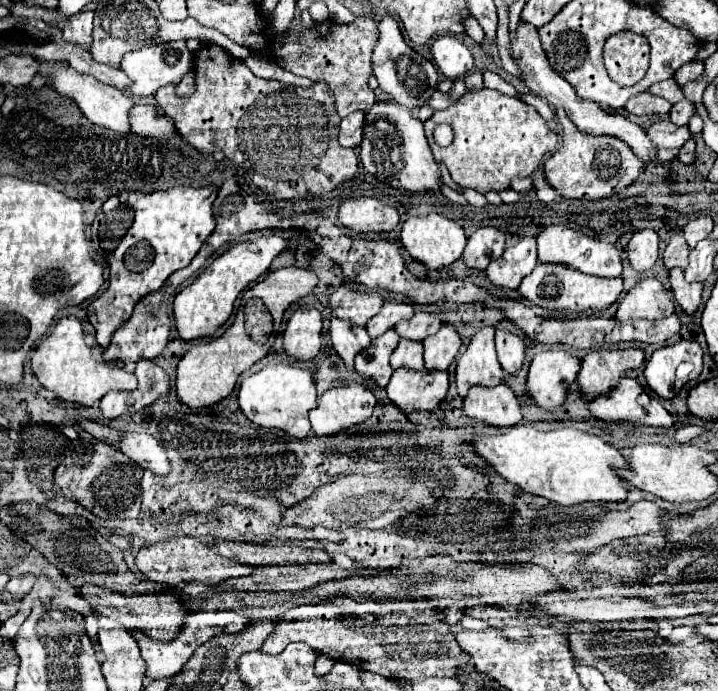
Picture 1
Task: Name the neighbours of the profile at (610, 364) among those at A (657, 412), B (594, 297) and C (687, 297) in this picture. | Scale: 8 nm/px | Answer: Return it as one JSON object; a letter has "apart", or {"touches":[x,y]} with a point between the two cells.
{"A":{"touches":[608,391]},"B":"apart","C":"apart"}

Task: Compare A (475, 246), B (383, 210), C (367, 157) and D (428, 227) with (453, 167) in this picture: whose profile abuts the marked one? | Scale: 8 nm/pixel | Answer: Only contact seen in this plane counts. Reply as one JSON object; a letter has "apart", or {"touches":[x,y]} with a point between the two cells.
{"A":"apart","B":"apart","C":{"touches":[428,143]},"D":"apart"}

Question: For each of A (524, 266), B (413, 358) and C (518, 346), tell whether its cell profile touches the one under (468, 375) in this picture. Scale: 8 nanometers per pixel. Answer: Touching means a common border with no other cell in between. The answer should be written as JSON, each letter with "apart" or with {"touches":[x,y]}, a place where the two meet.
{"A":"apart","B":"apart","C":{"touches":[496,352]}}

